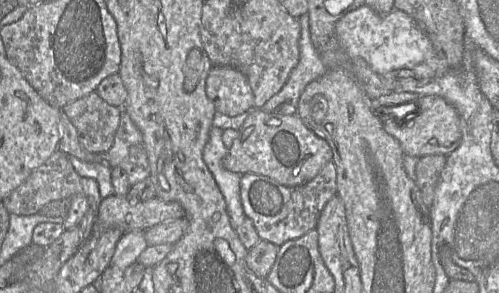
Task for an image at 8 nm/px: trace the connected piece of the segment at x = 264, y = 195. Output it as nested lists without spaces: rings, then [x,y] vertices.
[[[332,161],[326,163],[310,181],[296,187],[283,186],[276,181],[253,173],[243,174],[240,178],[240,200],[246,218],[249,218],[260,239],[281,246],[288,240],[297,239],[315,229],[319,216],[326,203],[337,194],[336,167]]]

